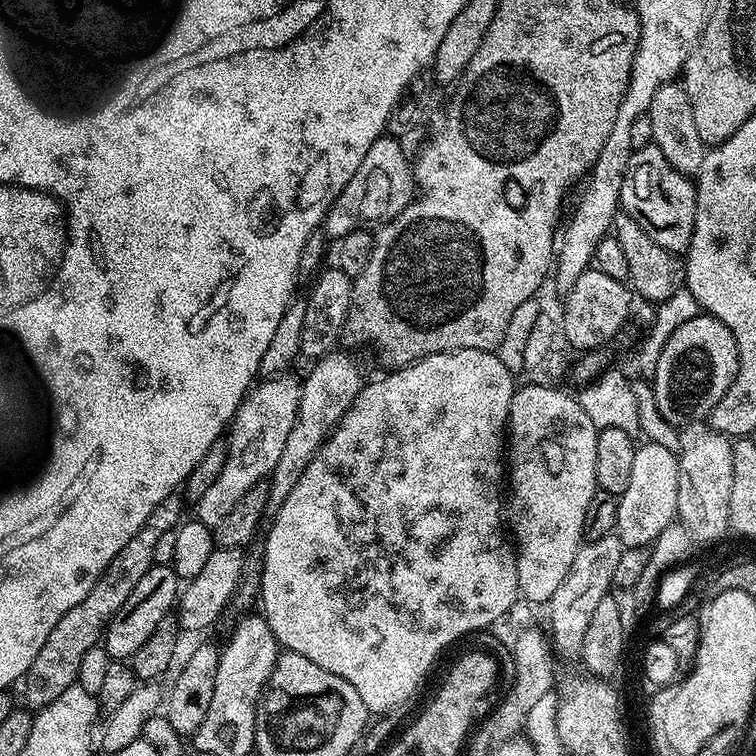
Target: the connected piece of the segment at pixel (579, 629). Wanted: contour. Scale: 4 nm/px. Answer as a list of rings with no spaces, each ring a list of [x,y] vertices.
[[[615,534],[581,543],[578,554],[574,558],[574,566],[570,566],[570,574],[566,574],[562,586],[554,590],[546,605],[548,624],[552,627],[550,640],[554,648],[556,643],[558,651],[573,657],[579,653],[582,638],[586,638],[586,626],[590,626],[594,609],[597,608],[598,602],[602,602],[604,596],[609,595],[613,587],[614,570],[617,569],[618,560],[624,550]]]

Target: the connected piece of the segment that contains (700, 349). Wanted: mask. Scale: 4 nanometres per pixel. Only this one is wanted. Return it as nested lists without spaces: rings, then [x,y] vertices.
[[[699,314],[678,326],[662,349],[660,356],[655,357],[656,373],[650,376],[652,393],[656,399],[656,409],[666,418],[666,422],[680,426],[683,420],[701,420],[707,417],[726,394],[734,382],[738,370],[738,350],[730,330],[720,320],[707,314]]]

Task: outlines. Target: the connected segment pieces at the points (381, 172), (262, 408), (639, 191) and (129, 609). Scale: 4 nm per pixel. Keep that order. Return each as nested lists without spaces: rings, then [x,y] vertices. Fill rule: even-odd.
[[[391,134],[382,135],[376,139],[374,146],[370,146],[370,150],[366,150],[362,166],[354,170],[354,178],[346,182],[343,190],[336,195],[335,202],[328,207],[322,231],[325,237],[333,242],[368,222],[364,220],[387,221],[400,213],[407,204],[412,203],[417,192],[418,185],[403,143],[399,139],[396,141]]]
[[[292,374],[264,378],[241,400],[226,432],[228,453],[225,465],[218,478],[194,504],[195,519],[203,522],[207,528],[216,528],[218,522],[222,522],[222,518],[226,518],[226,514],[230,514],[230,510],[238,506],[246,490],[271,477],[274,466],[278,466],[282,446],[286,446],[286,437],[290,435],[296,421],[296,411],[300,405],[300,385],[301,381],[295,380]]]
[[[656,144],[633,151],[622,178],[620,208],[623,215],[634,218],[634,222],[638,222],[638,226],[658,242],[658,246],[677,254],[687,253],[694,234],[696,186],[666,160]]]
[[[157,562],[150,570],[146,570],[146,574],[138,581],[138,586],[134,586],[130,598],[122,602],[102,633],[102,646],[113,661],[131,661],[134,653],[142,647],[142,642],[146,642],[146,638],[150,638],[150,634],[158,630],[158,622],[162,622],[162,618],[166,618],[177,607],[181,588],[176,571],[167,563]]]

